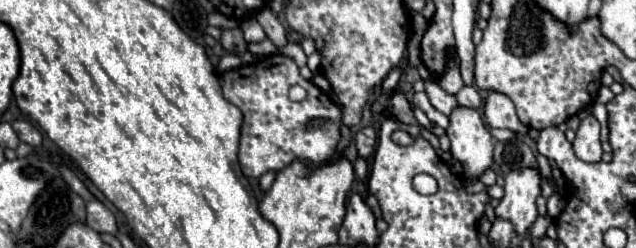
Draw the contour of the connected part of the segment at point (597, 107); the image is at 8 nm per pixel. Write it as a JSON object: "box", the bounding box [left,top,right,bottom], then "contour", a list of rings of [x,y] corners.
{"box":[592,103,609,142],"contour":[[[594,103],[594,105],[592,106],[592,113],[601,124],[601,136],[600,136],[601,141],[602,142],[608,141],[609,128],[608,128],[608,112],[606,109],[606,105]]]}

